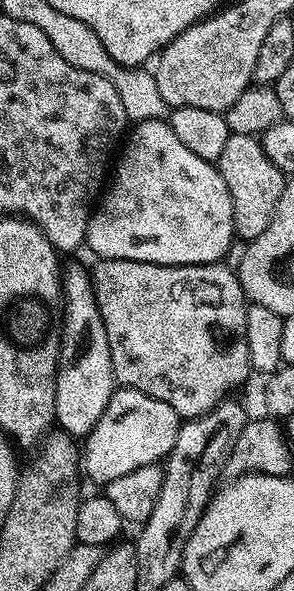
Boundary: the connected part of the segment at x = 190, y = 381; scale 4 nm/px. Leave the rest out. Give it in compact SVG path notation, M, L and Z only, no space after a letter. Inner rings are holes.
M99 259L92 271L94 301L100 312L100 318L107 334L108 350L112 354L112 370L115 381L123 388L140 390L160 402L168 402L172 410L180 418L202 416L213 408L219 400L227 395L229 388L234 387L244 376L251 375L250 355L246 341L246 306L248 299L242 291L242 283L238 280L233 267L225 268L225 263L217 264L153 264L152 262L136 262L135 260Z

